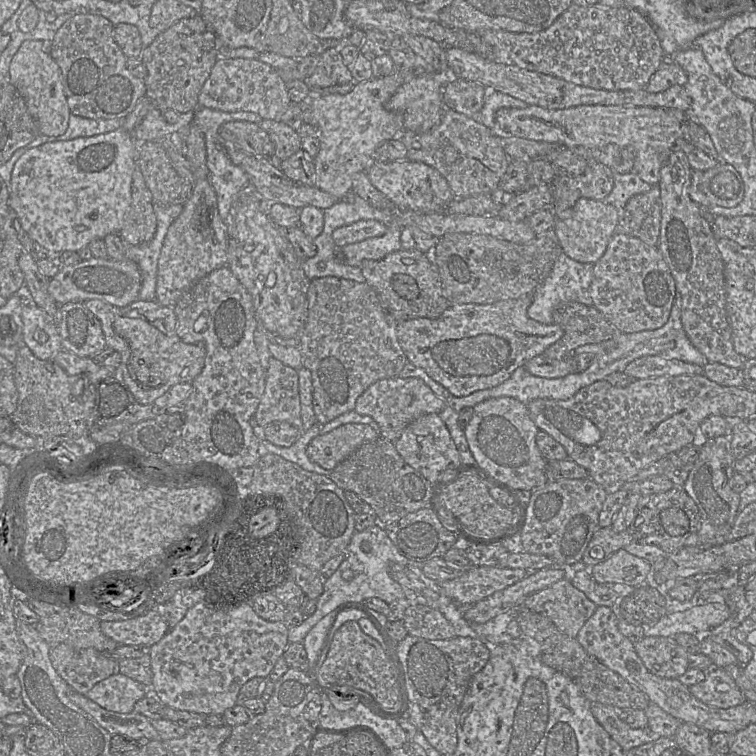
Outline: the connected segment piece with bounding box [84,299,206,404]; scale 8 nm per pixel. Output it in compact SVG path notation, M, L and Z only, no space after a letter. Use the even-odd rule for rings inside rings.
M92 299L85 306L100 321L108 347L121 354L121 363L114 377L124 382L140 404L150 404L178 384L193 382L201 373L206 347L204 343L184 343L176 334L177 317L174 308L155 301L137 300L126 307L117 307Z

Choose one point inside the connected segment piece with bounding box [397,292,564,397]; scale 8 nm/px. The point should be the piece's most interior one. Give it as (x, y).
(470, 347)

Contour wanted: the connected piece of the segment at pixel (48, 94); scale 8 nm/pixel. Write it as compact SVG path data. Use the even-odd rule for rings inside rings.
M41 41L23 42L10 63L9 74L10 83L24 98L39 133L52 137L65 134L71 111L64 91L61 70L50 55L49 49L45 49Z

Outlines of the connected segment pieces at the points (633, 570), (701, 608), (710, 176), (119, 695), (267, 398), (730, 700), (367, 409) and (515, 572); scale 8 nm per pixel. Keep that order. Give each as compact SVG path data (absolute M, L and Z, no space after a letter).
M620 549L605 561L589 567L593 579L600 584L613 586L640 586L650 582L652 565Z
M704 603L683 612L665 615L655 626L645 630L645 636L673 637L679 633L695 635L717 627L729 616L726 603Z
M726 162L705 171L692 170L690 199L701 208L721 206L733 208L744 197L744 184L739 173Z
M118 672L94 685L85 695L106 710L130 713L147 693L144 684Z
M271 356L270 358L269 366L266 370L265 391L257 407L254 417L258 425L262 427L267 426L271 422L284 421L296 427L300 431L300 435L301 432L305 432L303 431L303 423L301 419L298 371L290 366L283 364L281 361L274 358L273 356Z
M712 668L702 682L690 686L689 690L711 707L727 709L746 702L733 678L723 668Z
M399 376L381 379L370 385L357 398L354 410L370 416L379 425L381 437L396 442L413 420L429 413L439 414L446 405L446 401L437 396L422 379Z
M497 566L473 567L457 578L439 582L443 593L455 603L473 605L514 583L521 581L528 571Z

